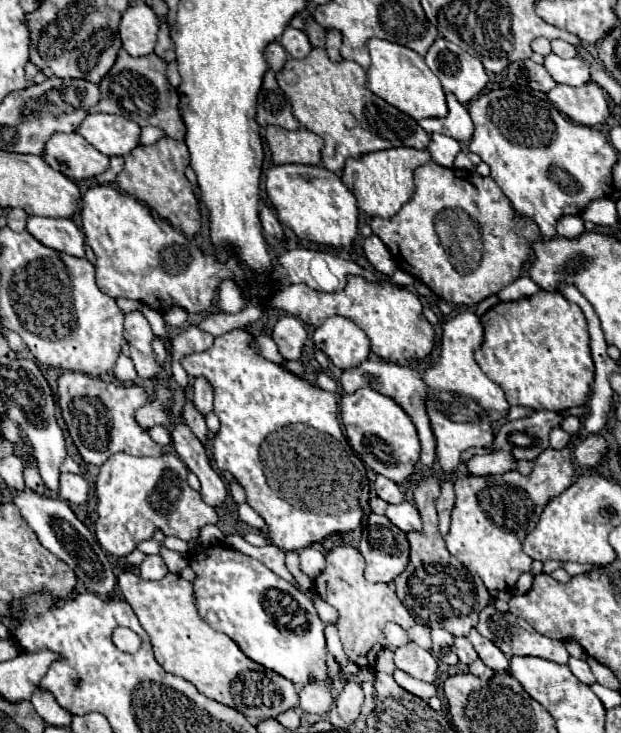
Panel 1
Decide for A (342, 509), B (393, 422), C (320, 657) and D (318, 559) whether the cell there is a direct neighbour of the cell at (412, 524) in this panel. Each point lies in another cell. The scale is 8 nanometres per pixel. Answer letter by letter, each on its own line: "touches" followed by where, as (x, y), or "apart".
A: apart
B: apart
C: apart
D: apart

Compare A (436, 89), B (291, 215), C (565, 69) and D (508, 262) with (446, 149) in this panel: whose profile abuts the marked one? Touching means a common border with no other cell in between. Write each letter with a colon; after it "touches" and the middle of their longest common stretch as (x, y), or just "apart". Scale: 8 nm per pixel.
A: apart
B: apart
C: apart
D: touches (440, 164)

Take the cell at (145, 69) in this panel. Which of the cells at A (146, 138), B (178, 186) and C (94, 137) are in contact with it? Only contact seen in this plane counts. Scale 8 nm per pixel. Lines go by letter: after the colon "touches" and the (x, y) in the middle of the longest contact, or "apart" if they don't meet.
A: touches (155, 126)
B: touches (173, 138)
C: touches (118, 115)

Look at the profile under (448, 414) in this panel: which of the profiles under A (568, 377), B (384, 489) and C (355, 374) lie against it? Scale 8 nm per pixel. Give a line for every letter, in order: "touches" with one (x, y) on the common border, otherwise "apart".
A: touches (481, 368)
B: apart
C: touches (427, 417)

